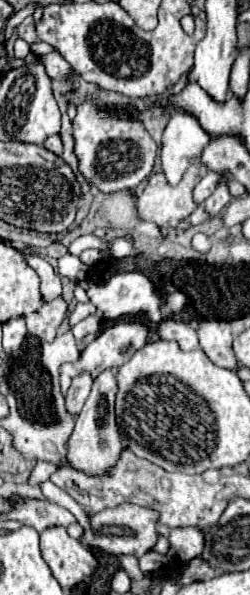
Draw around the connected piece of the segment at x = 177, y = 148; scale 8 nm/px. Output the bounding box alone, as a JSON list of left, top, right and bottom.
[161,113,209,185]

